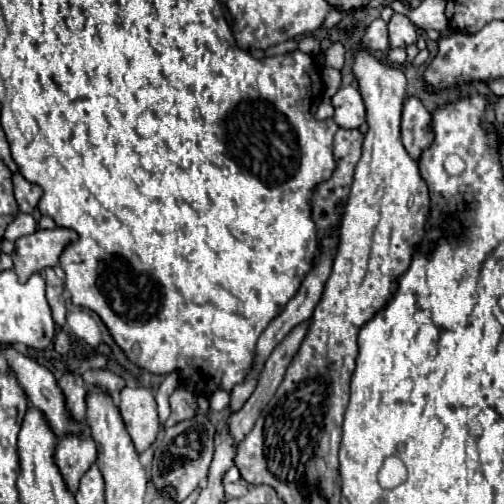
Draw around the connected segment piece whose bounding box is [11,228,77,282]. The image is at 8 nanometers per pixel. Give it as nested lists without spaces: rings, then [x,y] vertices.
[[[67,228],[37,230],[35,234],[21,236],[15,242],[15,252],[11,254],[19,282],[27,282],[31,274],[41,272],[47,266],[57,266],[61,252],[75,240],[77,234]]]

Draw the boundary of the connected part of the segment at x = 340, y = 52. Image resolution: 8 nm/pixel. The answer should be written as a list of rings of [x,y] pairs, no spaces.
[[[333,42],[325,52],[323,52],[323,66],[325,68],[337,68],[341,70],[345,62],[345,48],[341,42]]]

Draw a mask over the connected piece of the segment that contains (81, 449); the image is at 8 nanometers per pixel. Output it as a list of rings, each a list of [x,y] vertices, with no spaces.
[[[63,436],[55,448],[55,464],[69,488],[77,492],[81,476],[95,464],[97,446],[89,436]]]

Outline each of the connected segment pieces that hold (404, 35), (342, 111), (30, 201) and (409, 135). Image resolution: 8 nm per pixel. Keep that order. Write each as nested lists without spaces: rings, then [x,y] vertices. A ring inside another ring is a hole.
[[[393,14],[391,22],[389,22],[389,42],[391,48],[407,48],[409,44],[413,44],[417,40],[417,32],[413,22],[403,16],[403,14]]]
[[[343,86],[333,96],[333,120],[341,128],[359,128],[365,122],[365,106],[361,94],[353,86]]]
[[[13,174],[13,186],[15,186],[15,198],[19,204],[19,210],[31,214],[37,208],[43,196],[43,190],[37,184],[27,182],[21,174]]]
[[[409,96],[403,106],[401,116],[401,140],[407,150],[407,154],[417,160],[419,154],[431,144],[431,114],[425,110],[419,98]]]

